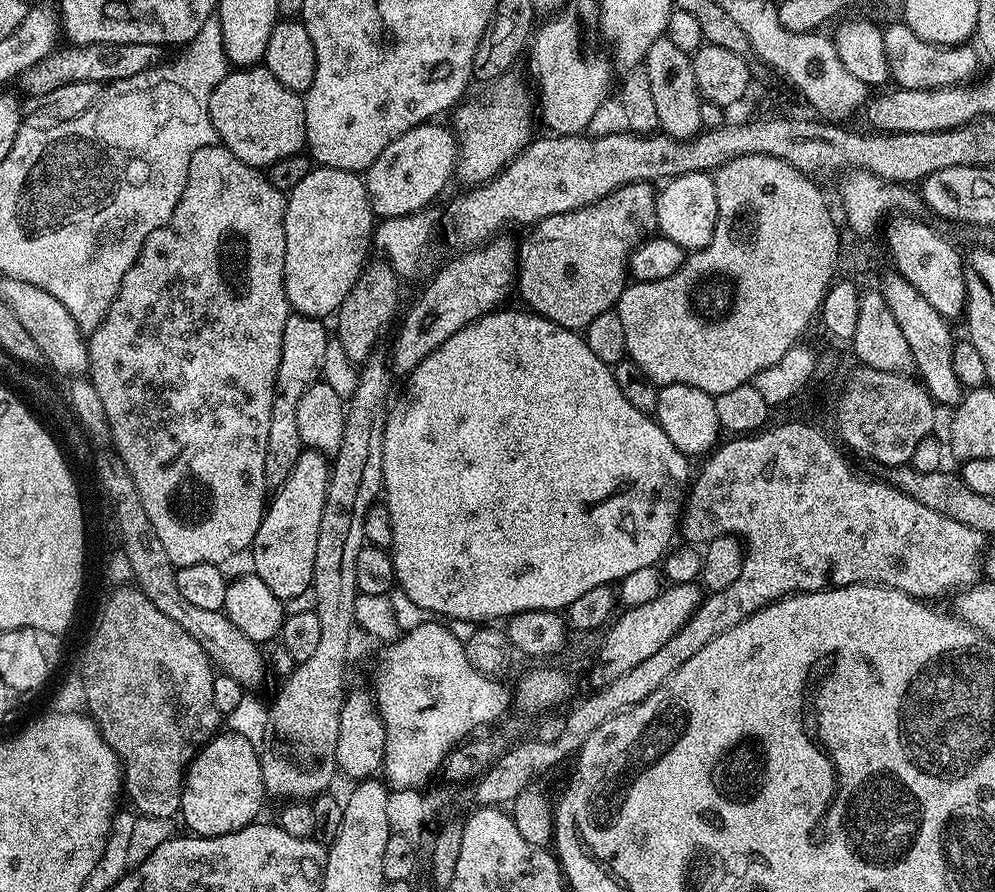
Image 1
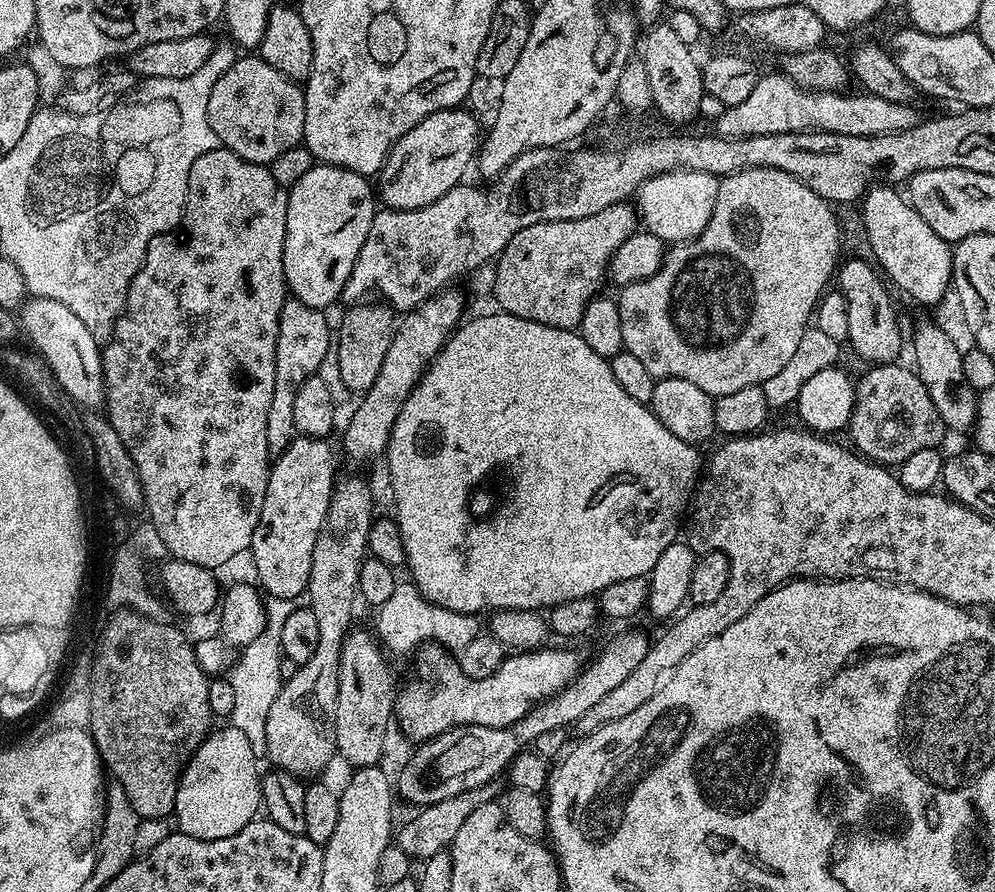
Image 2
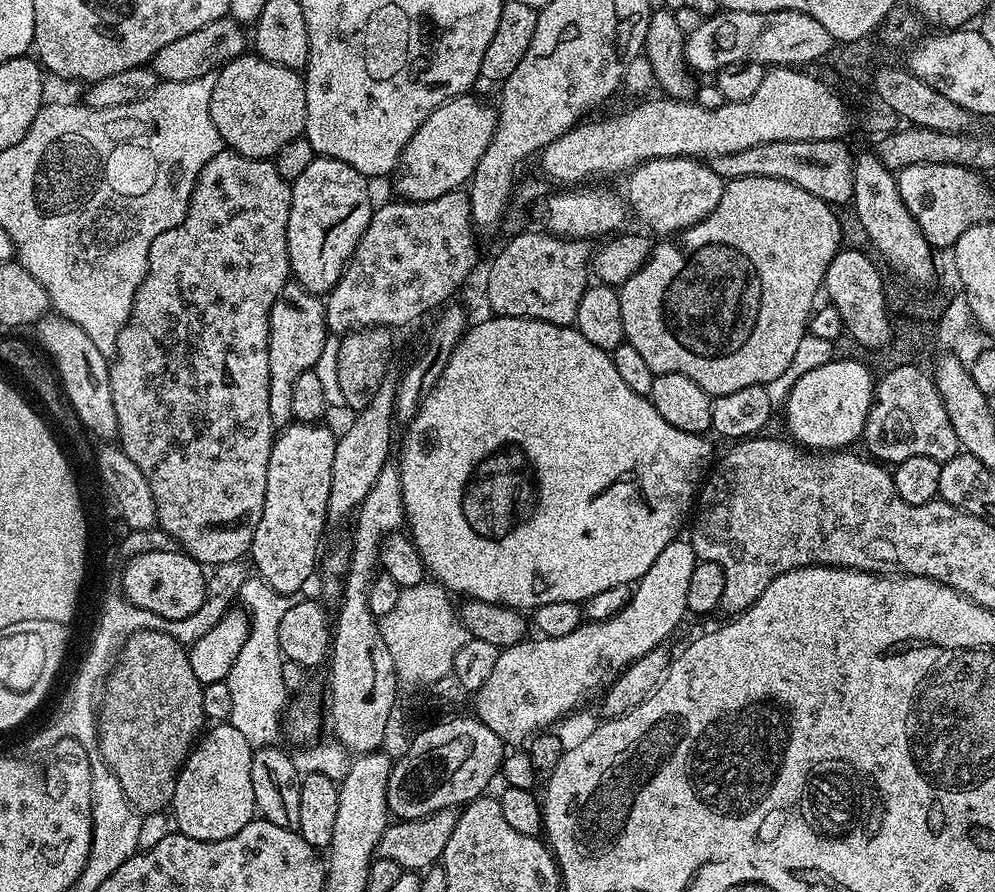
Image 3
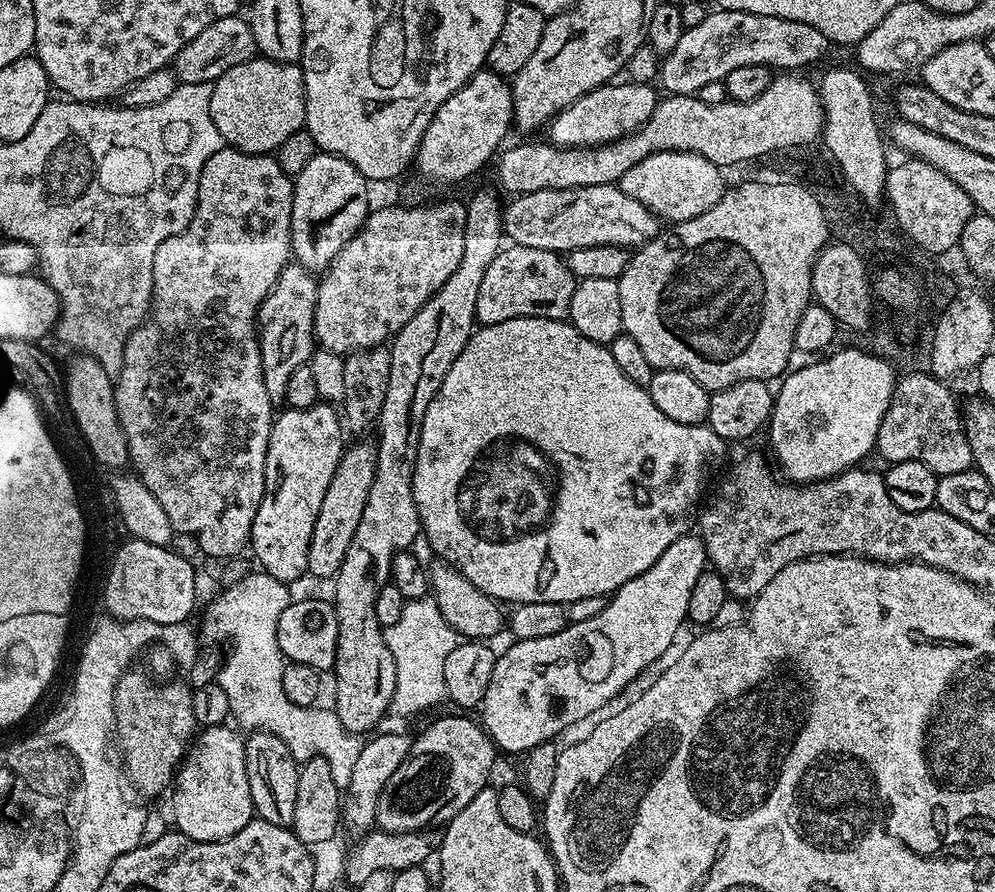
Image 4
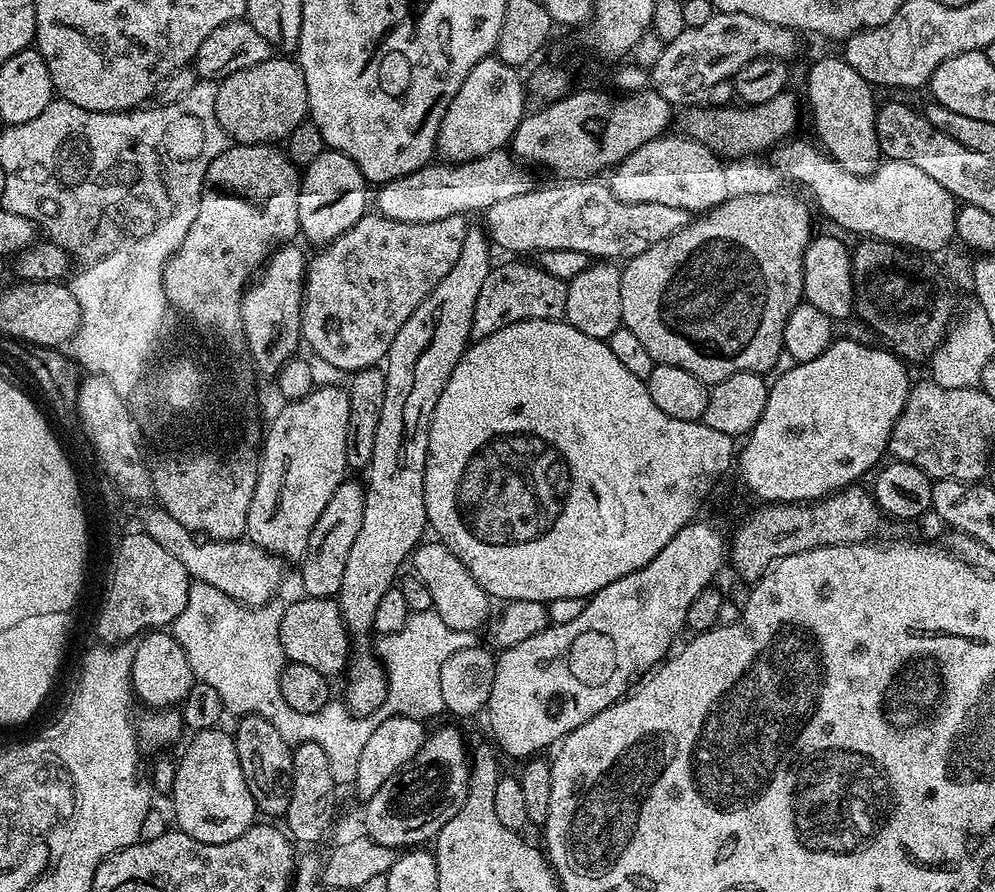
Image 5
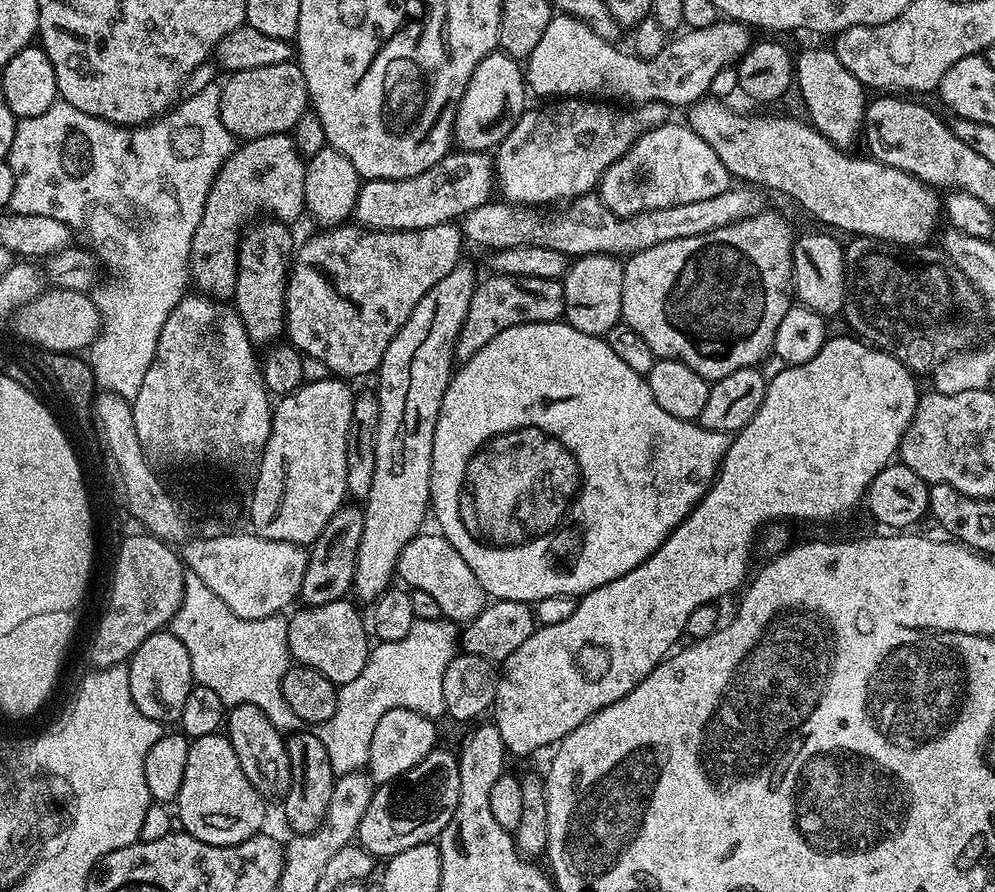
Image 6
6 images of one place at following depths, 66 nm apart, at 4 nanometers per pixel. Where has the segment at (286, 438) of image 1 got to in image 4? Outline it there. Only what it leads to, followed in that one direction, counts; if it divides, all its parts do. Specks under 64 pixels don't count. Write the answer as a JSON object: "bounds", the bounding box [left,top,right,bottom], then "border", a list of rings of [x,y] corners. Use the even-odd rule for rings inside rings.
{"bounds":[256,262,317,402],"border":[[[289,262],[282,274],[278,274],[278,282],[274,282],[270,294],[266,294],[262,302],[260,313],[256,315],[262,354],[262,382],[266,382],[266,394],[270,394],[273,402],[284,400],[286,382],[290,382],[294,370],[309,363],[312,353],[317,351],[314,330],[317,283],[317,277],[309,268]]]}

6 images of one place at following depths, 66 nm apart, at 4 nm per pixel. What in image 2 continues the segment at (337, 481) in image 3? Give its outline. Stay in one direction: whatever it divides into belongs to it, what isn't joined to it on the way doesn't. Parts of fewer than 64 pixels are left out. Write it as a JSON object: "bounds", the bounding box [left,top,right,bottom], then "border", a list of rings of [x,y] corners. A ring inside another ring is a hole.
{"bounds":[344,286,465,460],"border":[[[449,286],[412,311],[403,313],[374,386],[370,386],[370,390],[359,397],[360,405],[353,410],[348,420],[348,429],[344,432],[344,452],[350,459],[376,460],[387,453],[392,427],[406,398],[412,393],[412,387],[424,375],[425,368],[434,357],[442,351],[457,325],[465,319],[464,296],[456,290]]]}

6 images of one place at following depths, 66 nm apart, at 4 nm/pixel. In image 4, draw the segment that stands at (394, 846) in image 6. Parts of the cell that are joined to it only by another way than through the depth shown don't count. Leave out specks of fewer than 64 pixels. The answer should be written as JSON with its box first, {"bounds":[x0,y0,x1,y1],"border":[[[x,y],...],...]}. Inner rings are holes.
{"bounds":[376,715,498,832],"border":[[[467,715],[444,716],[436,720],[420,737],[412,740],[412,749],[408,752],[408,758],[390,774],[390,782],[382,790],[378,798],[378,810],[376,811],[376,828],[381,832],[419,832],[431,829],[431,824],[447,825],[478,790],[489,787],[488,775],[496,764],[498,749],[493,744],[488,733],[479,723],[467,720]]]}

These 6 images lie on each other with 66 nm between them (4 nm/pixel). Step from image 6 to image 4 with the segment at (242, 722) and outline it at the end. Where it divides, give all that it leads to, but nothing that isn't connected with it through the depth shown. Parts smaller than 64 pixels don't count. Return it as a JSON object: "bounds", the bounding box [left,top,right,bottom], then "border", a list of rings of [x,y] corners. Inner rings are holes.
{"bounds":[245,731,300,828],"border":[[[253,731],[245,739],[246,778],[250,778],[250,798],[252,811],[274,826],[291,828],[294,822],[294,801],[298,798],[298,774],[300,764],[290,754],[286,742],[269,732]]]}

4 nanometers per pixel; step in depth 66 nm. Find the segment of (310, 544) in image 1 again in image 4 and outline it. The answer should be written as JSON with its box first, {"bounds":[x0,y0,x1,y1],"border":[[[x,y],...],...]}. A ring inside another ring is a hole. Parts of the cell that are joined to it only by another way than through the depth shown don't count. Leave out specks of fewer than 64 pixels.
{"bounds":[250,402,346,586],"border":[[[317,402],[308,408],[288,406],[285,409],[281,416],[279,413],[273,419],[270,430],[270,442],[266,450],[264,497],[258,506],[258,514],[254,514],[250,552],[256,555],[256,560],[260,563],[257,565],[263,571],[292,586],[300,575],[308,572],[310,534],[314,534],[314,522],[318,518],[322,498],[326,498],[330,478],[334,478],[334,470],[338,470],[338,462],[344,457],[346,429],[342,423],[341,413],[327,402]]]}

